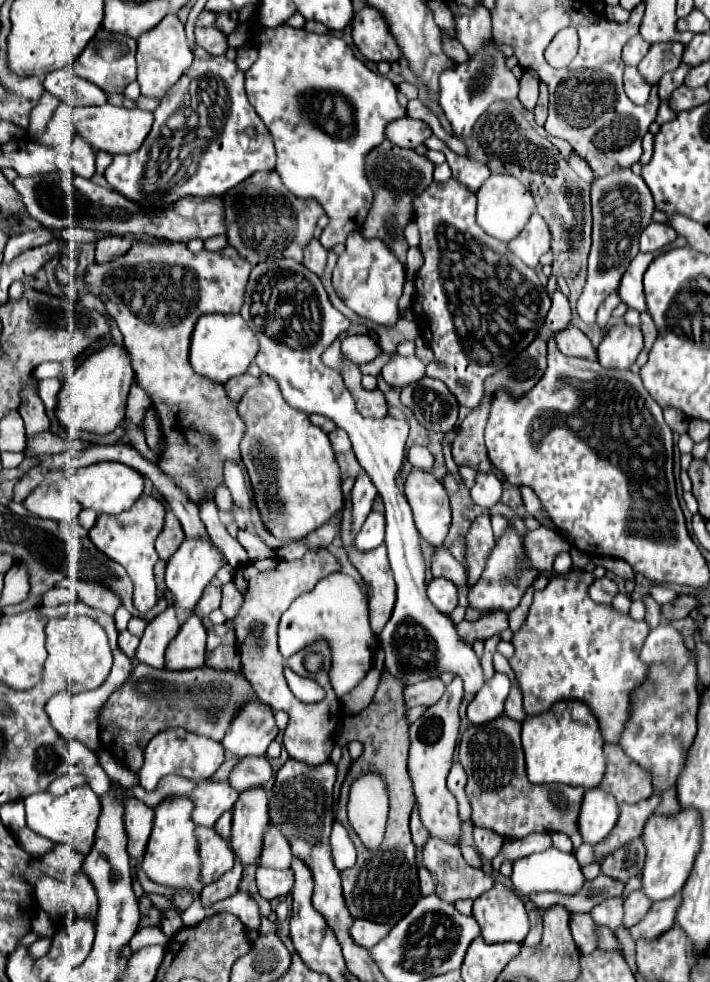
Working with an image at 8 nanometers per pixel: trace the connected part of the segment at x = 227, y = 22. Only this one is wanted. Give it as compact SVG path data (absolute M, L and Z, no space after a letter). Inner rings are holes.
M219 13L219 17L217 17L217 23L215 23L223 33L233 33L237 27L237 21L233 21L227 13Z

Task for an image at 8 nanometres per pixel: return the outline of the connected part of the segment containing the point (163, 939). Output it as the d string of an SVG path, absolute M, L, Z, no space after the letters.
M141 927L141 929L131 937L129 945L131 945L133 951L137 951L137 949L141 949L143 945L147 947L147 945L167 943L167 941L169 941L169 937L167 937L159 927Z

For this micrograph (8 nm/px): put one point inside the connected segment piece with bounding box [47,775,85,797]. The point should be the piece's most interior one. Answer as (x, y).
(59, 786)

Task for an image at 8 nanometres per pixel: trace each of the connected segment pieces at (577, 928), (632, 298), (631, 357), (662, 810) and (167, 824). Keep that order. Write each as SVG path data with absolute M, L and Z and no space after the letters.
M575 915L571 921L571 933L581 953L591 953L597 949L597 941L593 935L593 919L589 915Z
M639 253L629 269L625 271L623 279L621 279L621 287L619 287L619 297L621 301L625 301L631 309L637 311L645 311L645 295L643 295L643 273L649 267L649 263L653 261L653 253Z
M627 323L613 325L597 347L599 363L607 369L629 369L643 349L643 333Z
M671 787L667 791L661 791L661 803L657 805L655 813L657 815L675 815L679 809L681 809L681 805L679 805L675 787Z
M173 797L163 801L155 809L155 819L153 819L153 831L141 861L141 869L145 875L159 883L159 885L169 885L175 887L177 891L187 889L193 893L201 893L203 885L199 881L199 855L197 855L197 839L195 839L195 823L191 821L191 811L193 803L191 799L185 797Z

